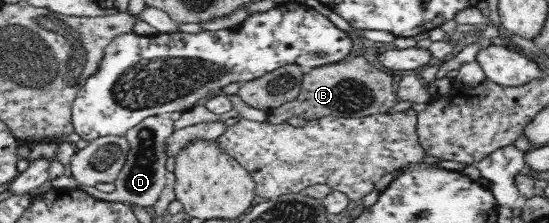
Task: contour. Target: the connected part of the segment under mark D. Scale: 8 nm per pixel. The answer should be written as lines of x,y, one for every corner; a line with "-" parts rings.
152,115
147,116
133,126
124,136
129,142
130,150
127,156
127,162
120,171
119,177
115,180
115,190
113,193
102,193
96,187
83,187
86,193
99,198
103,201
110,202
130,202
136,203
142,207
152,206
158,196
162,194
162,189
166,186
166,168
165,164
168,156
165,155
165,140
170,136
172,131
172,124
174,120
170,119
168,115

